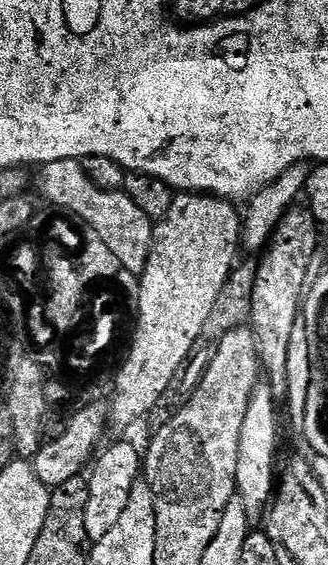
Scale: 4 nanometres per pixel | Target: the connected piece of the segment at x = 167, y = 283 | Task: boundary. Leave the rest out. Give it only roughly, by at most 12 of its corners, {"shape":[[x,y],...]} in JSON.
{"shape":[[182,192],[155,225],[108,418],[145,419],[240,254],[233,201]]}

